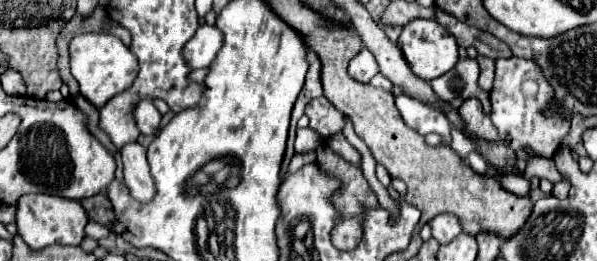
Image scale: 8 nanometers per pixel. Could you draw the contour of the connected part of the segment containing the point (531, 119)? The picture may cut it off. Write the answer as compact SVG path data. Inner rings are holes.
M499 58L495 62L495 66L497 66L497 70L495 70L495 82L493 82L493 92L491 92L491 104L493 104L491 120L499 128L501 138L505 136L505 132L511 136L511 148L515 150L515 153L523 149L523 146L529 146L539 156L551 158L555 154L555 150L559 148L559 142L569 132L569 122L571 122L561 116L545 116L543 114L543 108L549 108L553 104L553 88L547 84L547 80L543 78L541 70L537 68L537 64L533 60L525 60L525 58L503 60L503 58ZM525 80L537 82L535 96L527 96L523 92L521 84Z

